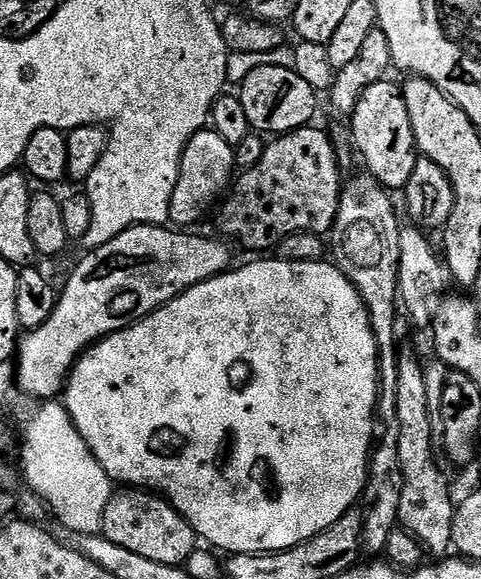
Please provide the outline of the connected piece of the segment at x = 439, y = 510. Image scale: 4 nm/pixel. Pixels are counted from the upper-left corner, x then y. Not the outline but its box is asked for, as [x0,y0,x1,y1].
[396,349,456,556]

